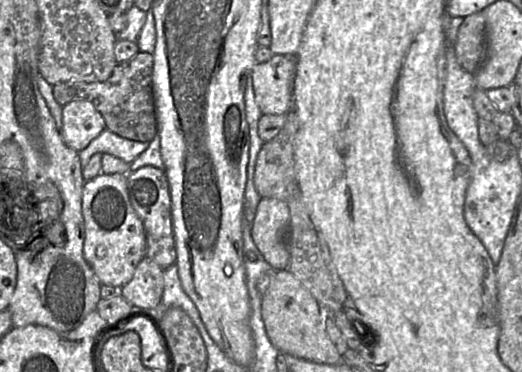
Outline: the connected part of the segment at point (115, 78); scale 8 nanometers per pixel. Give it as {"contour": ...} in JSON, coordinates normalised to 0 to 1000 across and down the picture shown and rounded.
{"contour":[[[266,137],[251,159],[224,169],[203,218],[111,223],[102,231],[102,261],[117,285],[142,269],[172,272],[193,304],[209,352],[241,374],[287,384],[301,363],[291,223],[293,175],[293,145]]]}

